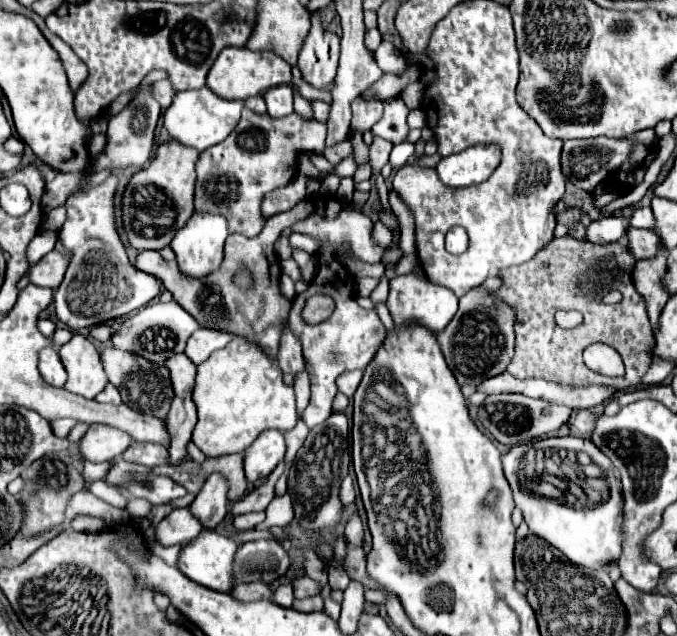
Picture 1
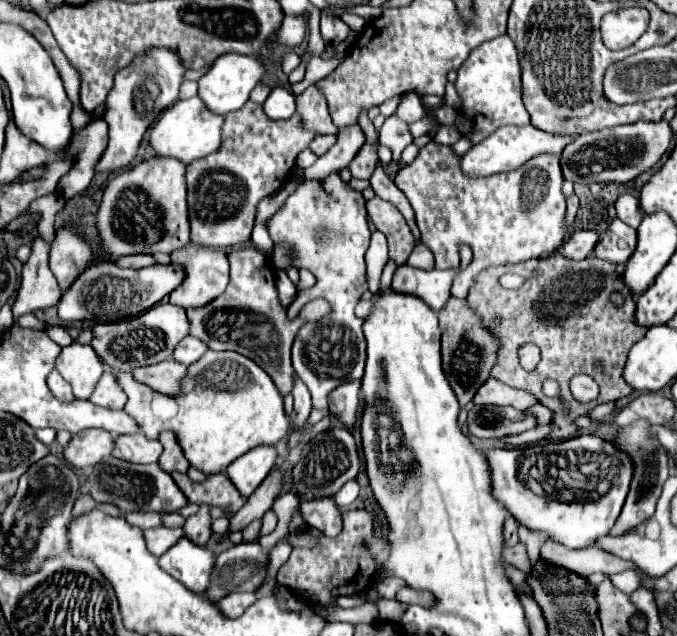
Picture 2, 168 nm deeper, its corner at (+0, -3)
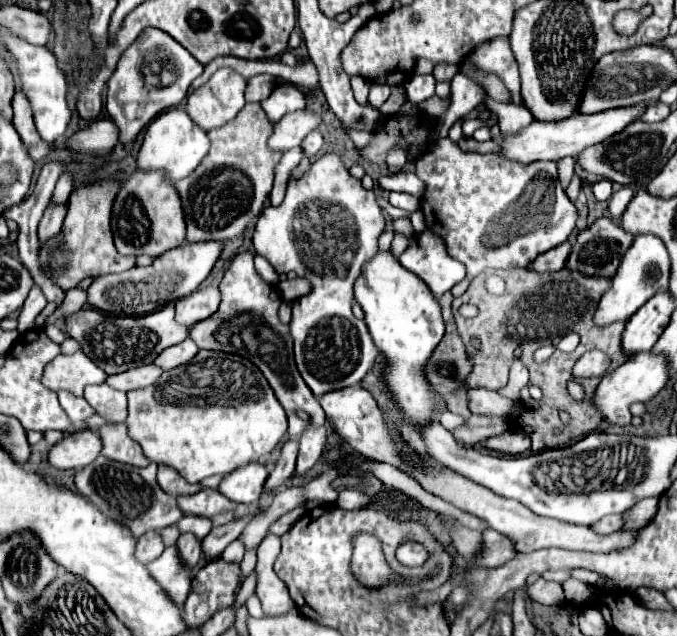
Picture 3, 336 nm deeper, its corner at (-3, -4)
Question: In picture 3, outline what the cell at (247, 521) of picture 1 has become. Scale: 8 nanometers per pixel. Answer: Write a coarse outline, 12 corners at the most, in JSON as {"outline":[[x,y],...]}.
{"outline":[[239,541],[221,553],[221,559],[227,563],[241,563],[243,545]]}

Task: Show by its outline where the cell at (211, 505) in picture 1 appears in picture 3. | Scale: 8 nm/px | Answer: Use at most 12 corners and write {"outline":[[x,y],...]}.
{"outline":[[193,533],[177,539],[181,563],[193,569],[201,559],[201,543]]}

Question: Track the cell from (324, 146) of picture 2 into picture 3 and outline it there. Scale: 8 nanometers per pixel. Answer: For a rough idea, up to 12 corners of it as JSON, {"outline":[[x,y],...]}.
{"outline":[[319,131],[303,139],[301,147],[309,159],[317,157],[323,147]]}

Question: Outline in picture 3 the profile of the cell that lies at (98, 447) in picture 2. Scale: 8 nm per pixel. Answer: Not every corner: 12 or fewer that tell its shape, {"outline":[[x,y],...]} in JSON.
{"outline":[[91,429],[65,435],[49,449],[57,469],[83,469],[101,453]]}

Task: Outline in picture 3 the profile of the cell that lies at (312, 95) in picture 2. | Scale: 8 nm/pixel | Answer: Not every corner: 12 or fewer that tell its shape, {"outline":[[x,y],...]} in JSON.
{"outline":[[307,109],[273,127],[267,145],[285,151],[301,145],[321,117]]}

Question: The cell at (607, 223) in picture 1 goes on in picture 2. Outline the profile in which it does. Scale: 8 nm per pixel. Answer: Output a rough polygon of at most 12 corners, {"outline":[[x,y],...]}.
{"outline":[[596,230],[574,232],[560,248],[570,260],[588,258],[600,240]]}

